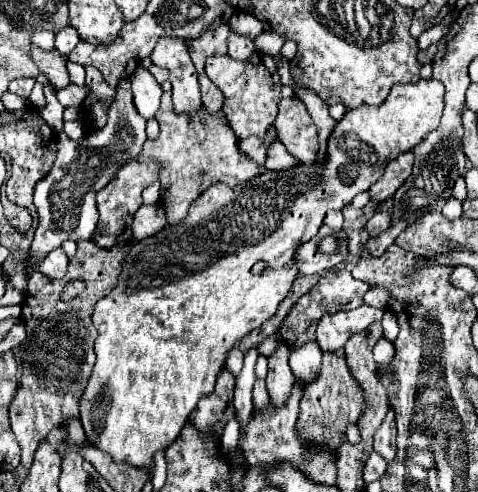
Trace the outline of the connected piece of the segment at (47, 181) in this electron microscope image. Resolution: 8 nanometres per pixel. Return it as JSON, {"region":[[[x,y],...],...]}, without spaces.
{"region":[[[121,80],[117,86],[115,102],[109,110],[109,120],[101,130],[91,132],[89,136],[81,140],[71,140],[63,132],[57,138],[57,160],[51,166],[51,172],[35,186],[33,192],[33,204],[37,206],[39,214],[39,226],[35,230],[35,238],[31,244],[31,250],[27,254],[25,266],[27,276],[31,276],[45,256],[59,248],[65,240],[91,240],[93,232],[97,228],[97,206],[95,206],[95,194],[111,182],[115,172],[131,158],[137,158],[137,154],[143,148],[143,142],[147,140],[145,134],[145,118],[141,118],[133,106],[131,100],[131,82]]]}

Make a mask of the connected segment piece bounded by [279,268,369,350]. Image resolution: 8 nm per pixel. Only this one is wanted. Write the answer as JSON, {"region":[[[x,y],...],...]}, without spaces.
{"region":[[[347,268],[323,274],[319,278],[319,282],[307,294],[303,294],[297,300],[297,304],[289,310],[287,318],[283,320],[283,324],[279,328],[279,336],[285,340],[285,344],[291,350],[303,346],[305,342],[315,340],[315,326],[317,326],[317,322],[319,322],[319,318],[323,314],[335,314],[339,310],[351,310],[351,308],[361,306],[363,304],[363,296],[365,296],[367,290],[369,290],[369,284],[361,282],[361,280],[355,280]]]}

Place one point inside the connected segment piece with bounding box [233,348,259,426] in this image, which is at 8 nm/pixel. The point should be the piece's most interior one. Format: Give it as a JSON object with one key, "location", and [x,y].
{"location":[246,379]}

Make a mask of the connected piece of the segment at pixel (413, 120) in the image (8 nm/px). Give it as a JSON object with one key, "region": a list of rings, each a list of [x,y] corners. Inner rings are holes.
{"region":[[[419,80],[415,84],[395,84],[387,96],[387,100],[381,106],[359,106],[355,110],[347,110],[345,116],[335,124],[335,130],[331,132],[331,138],[327,142],[327,162],[323,162],[323,166],[319,166],[319,162],[313,164],[299,164],[295,170],[285,170],[283,174],[275,174],[273,170],[263,168],[261,178],[255,178],[255,182],[245,182],[243,186],[237,186],[235,190],[231,190],[229,186],[211,186],[209,190],[205,190],[191,206],[189,206],[189,214],[185,216],[185,220],[177,222],[177,224],[165,224],[163,230],[159,230],[157,234],[143,238],[139,242],[133,242],[127,250],[127,254],[123,256],[123,270],[119,274],[117,286],[115,290],[111,290],[111,294],[107,294],[105,298],[101,298],[95,304],[95,312],[93,312],[93,324],[99,330],[99,338],[95,340],[95,354],[97,354],[97,362],[93,366],[93,372],[89,376],[87,388],[81,396],[81,424],[87,436],[87,442],[97,446],[99,450],[105,450],[113,460],[117,462],[127,462],[131,466],[139,466],[139,468],[153,468],[153,454],[157,450],[165,450],[181,432],[181,428],[185,426],[185,422],[189,420],[189,414],[195,410],[197,402],[201,396],[211,394],[217,374],[223,370],[225,360],[229,350],[237,344],[237,340],[241,340],[243,336],[247,336],[251,330],[259,328],[265,320],[269,320],[277,306],[281,304],[281,300],[289,294],[291,284],[297,276],[295,268],[289,268],[289,262],[293,260],[295,250],[311,240],[321,224],[323,218],[329,210],[341,210],[343,206],[351,204],[353,196],[357,196],[359,192],[369,190],[371,184],[375,184],[387,162],[391,162],[393,158],[397,158],[401,152],[415,148],[423,136],[427,132],[431,132],[437,124],[439,124],[439,116],[441,116],[441,108],[443,108],[443,84],[439,80]],[[351,138],[355,138],[357,142],[363,142],[367,146],[351,146]],[[263,260],[267,264],[267,268],[261,274],[253,274],[251,266],[255,262]]]}

